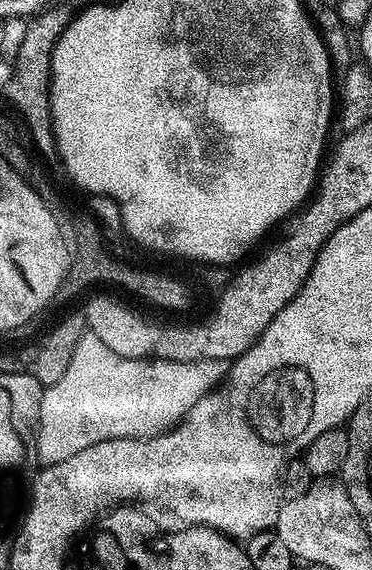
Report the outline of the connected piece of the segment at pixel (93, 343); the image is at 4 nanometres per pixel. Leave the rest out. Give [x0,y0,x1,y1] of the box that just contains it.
[38,332,230,467]

